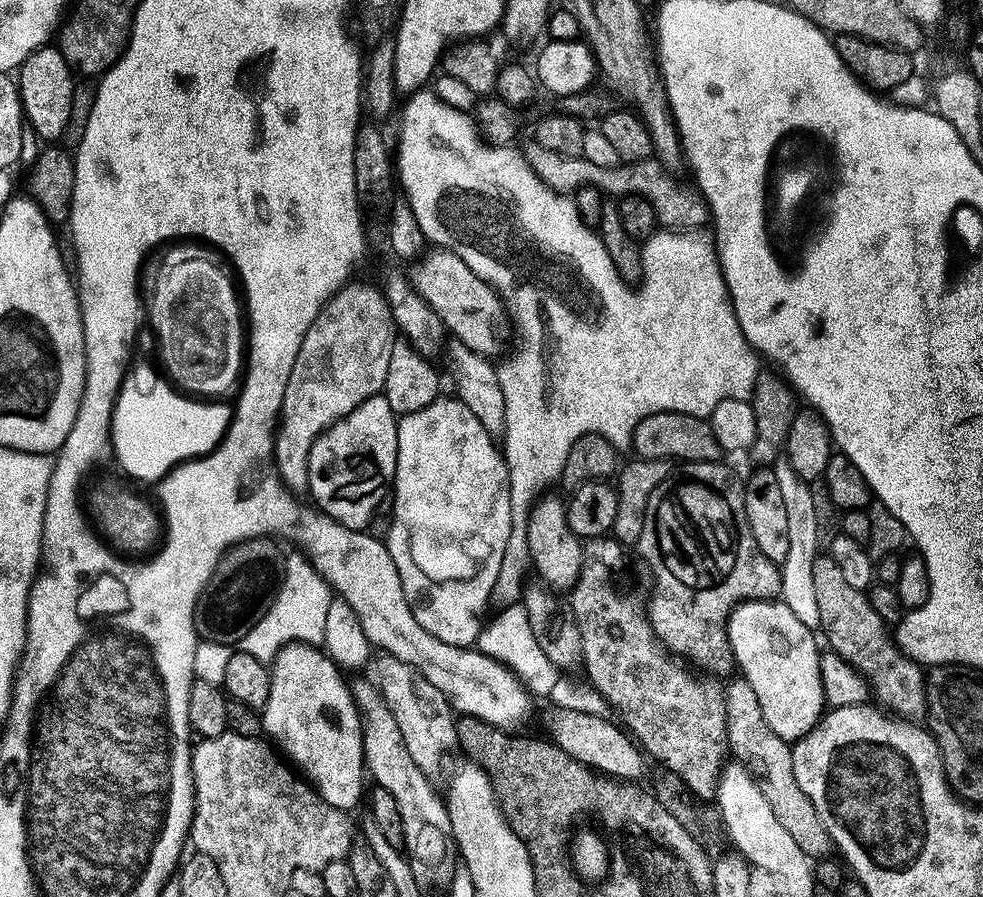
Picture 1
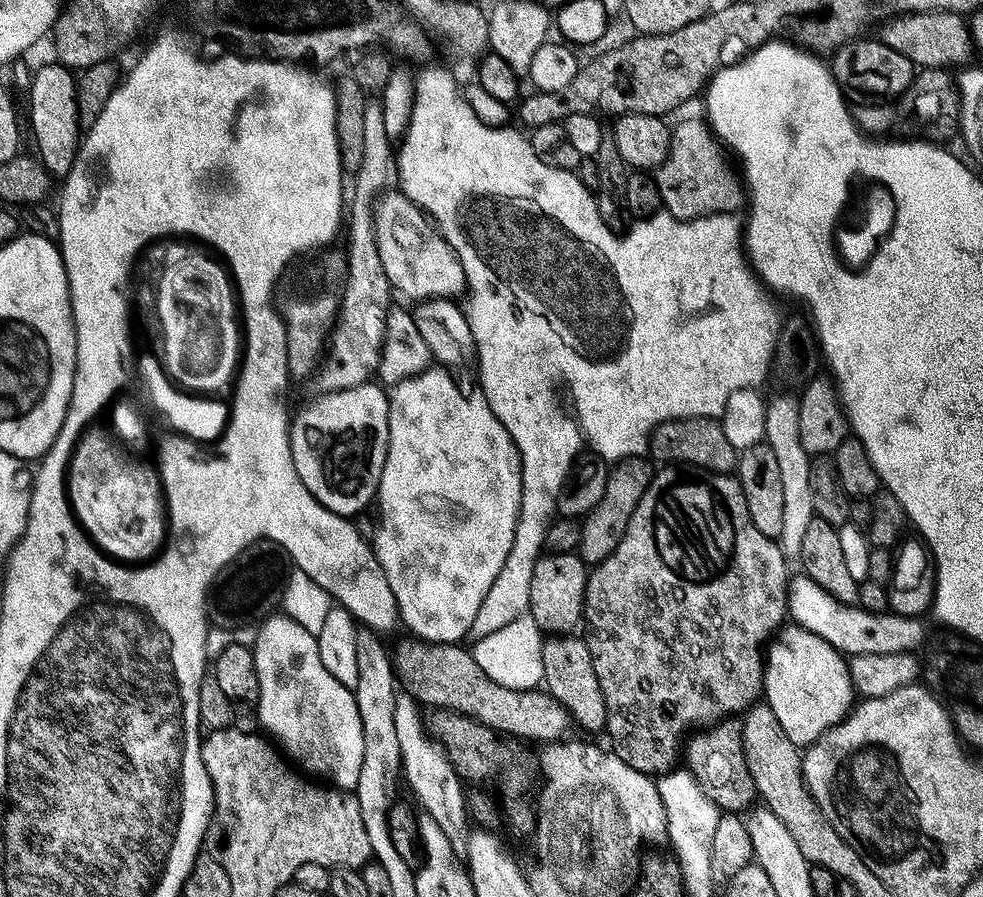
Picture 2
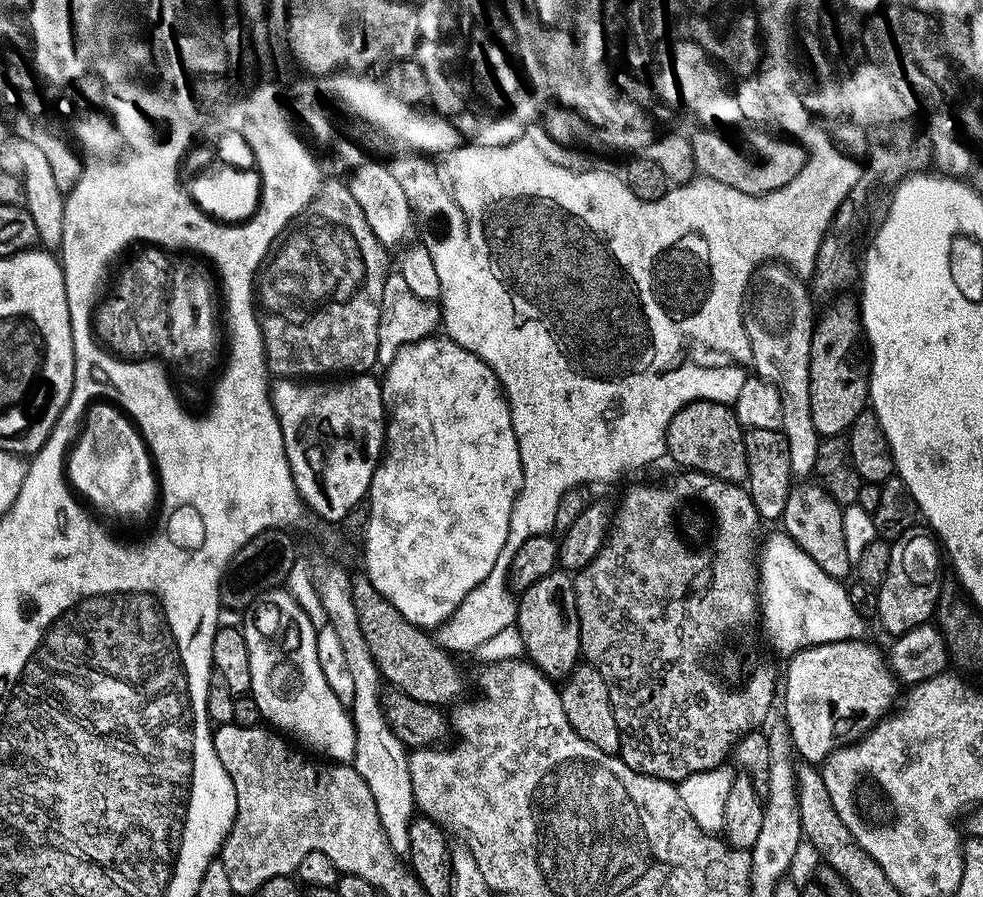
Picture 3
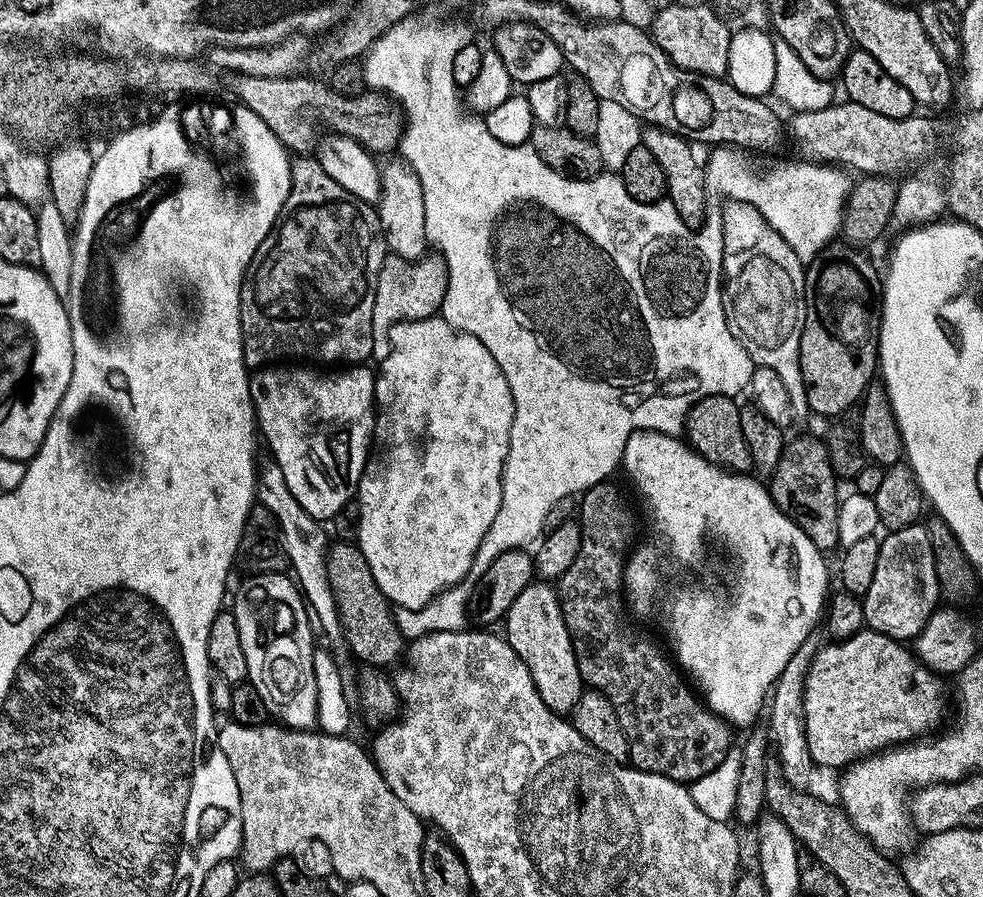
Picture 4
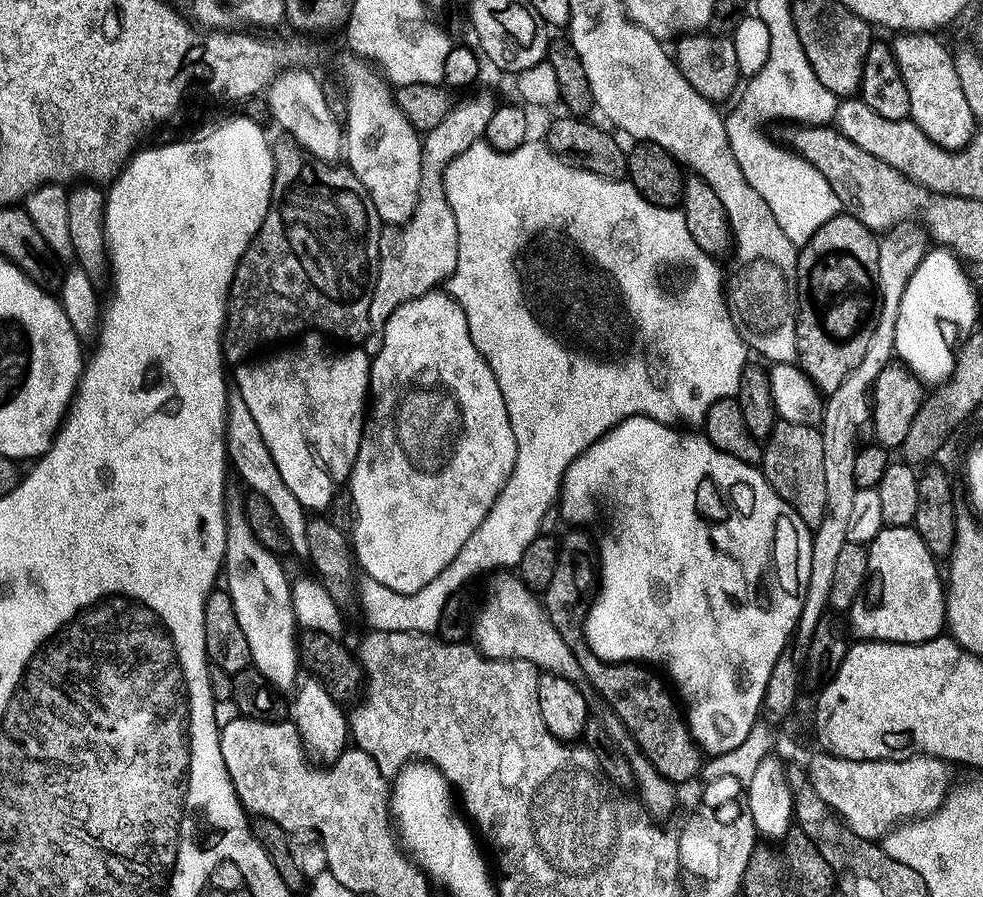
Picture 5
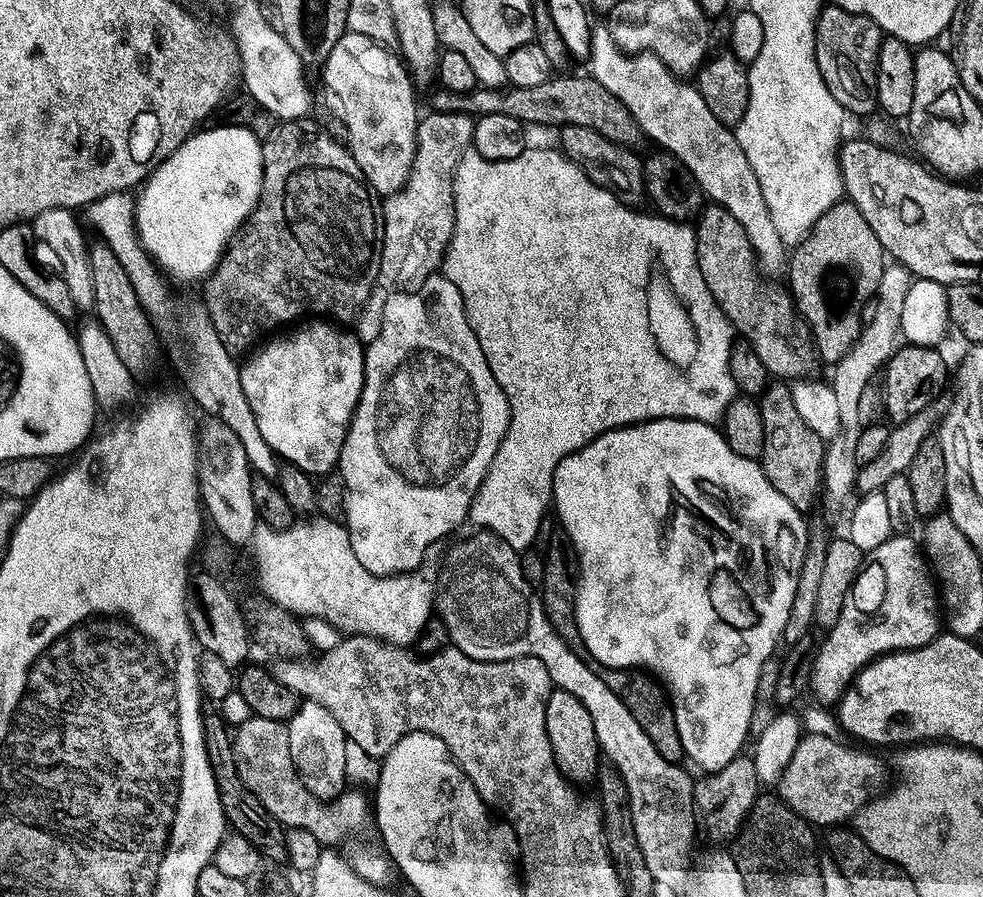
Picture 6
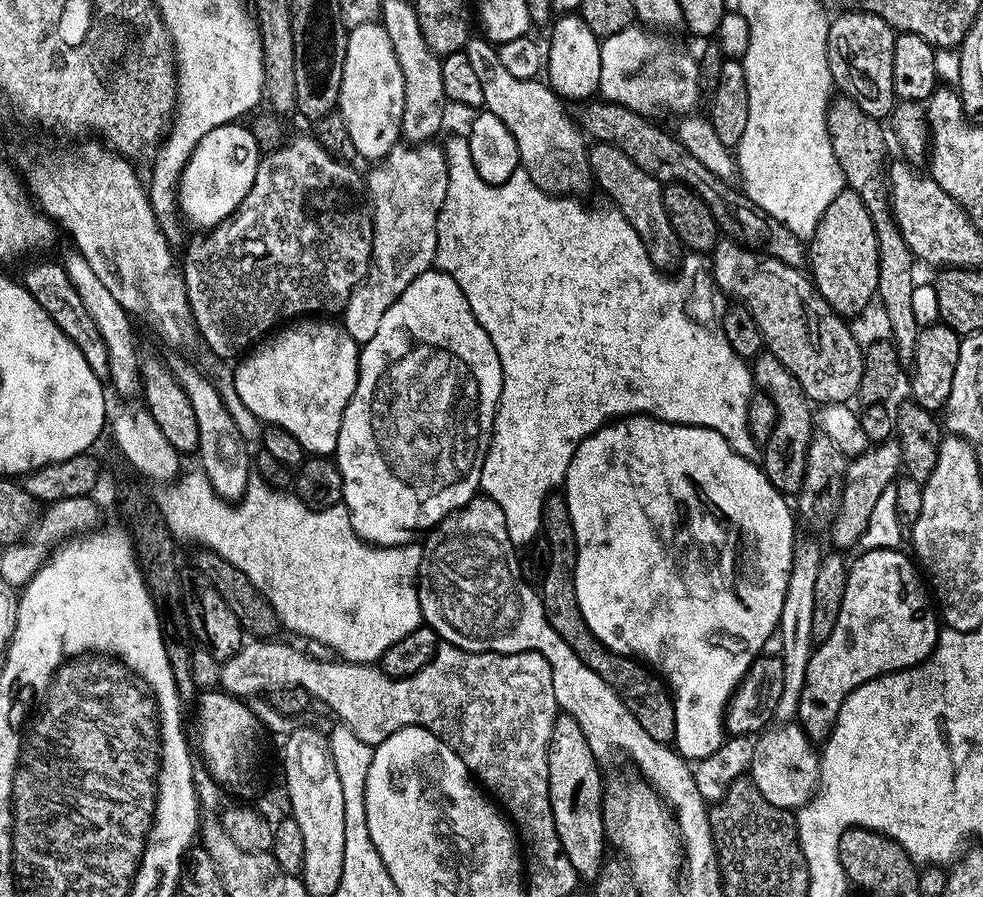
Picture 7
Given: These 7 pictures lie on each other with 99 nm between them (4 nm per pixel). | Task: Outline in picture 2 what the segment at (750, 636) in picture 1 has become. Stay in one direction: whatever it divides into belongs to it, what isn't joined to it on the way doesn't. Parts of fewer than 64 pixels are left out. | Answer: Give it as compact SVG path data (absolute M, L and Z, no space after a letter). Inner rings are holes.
M792 622L781 627L774 639L767 645L764 662L764 690L763 699L774 710L774 718L782 722L782 730L786 730L786 738L798 746L815 744L829 728L839 724L854 707L854 689L852 679L848 673L848 660L842 653L830 646L818 634L800 627Z

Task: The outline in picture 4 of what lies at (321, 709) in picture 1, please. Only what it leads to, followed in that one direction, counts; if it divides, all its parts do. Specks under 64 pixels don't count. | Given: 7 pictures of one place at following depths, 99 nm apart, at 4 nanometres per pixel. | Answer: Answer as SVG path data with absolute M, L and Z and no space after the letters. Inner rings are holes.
M261 571L253 575L245 582L244 589L239 589L234 609L238 632L241 634L242 651L246 658L247 683L252 683L257 698L264 703L264 708L272 715L269 717L273 721L279 722L286 728L315 729L318 714L318 686L315 685L312 657L314 624L310 619L310 609L305 604L300 589L291 575L270 571Z

